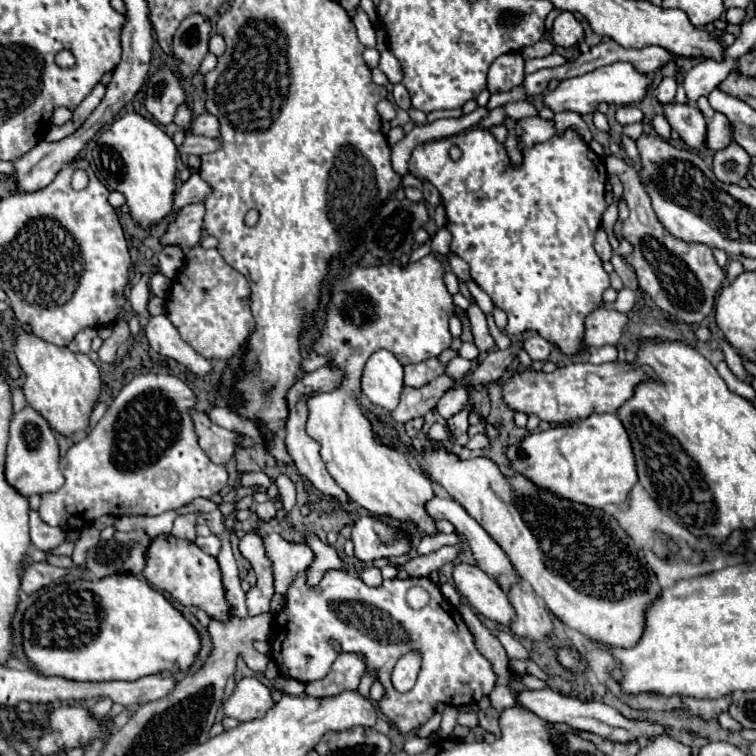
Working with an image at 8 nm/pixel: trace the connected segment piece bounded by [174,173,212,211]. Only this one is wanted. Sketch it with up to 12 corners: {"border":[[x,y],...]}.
{"border":[[194,173],[174,197],[174,211],[202,203],[212,187]]}

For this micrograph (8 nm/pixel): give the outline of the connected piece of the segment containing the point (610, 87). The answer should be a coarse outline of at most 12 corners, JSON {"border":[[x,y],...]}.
{"border":[[614,63],[560,81],[542,103],[554,113],[594,113],[638,103],[650,79]]}

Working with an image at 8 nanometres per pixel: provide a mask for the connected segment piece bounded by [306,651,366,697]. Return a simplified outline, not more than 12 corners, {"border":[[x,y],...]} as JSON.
{"border":[[340,651],[330,673],[306,685],[314,697],[356,689],[366,673],[362,655]]}

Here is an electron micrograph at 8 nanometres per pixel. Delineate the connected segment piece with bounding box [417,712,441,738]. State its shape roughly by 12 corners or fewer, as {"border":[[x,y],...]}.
{"border":[[436,712],[418,728],[419,737],[429,737],[441,723],[441,713]]}

